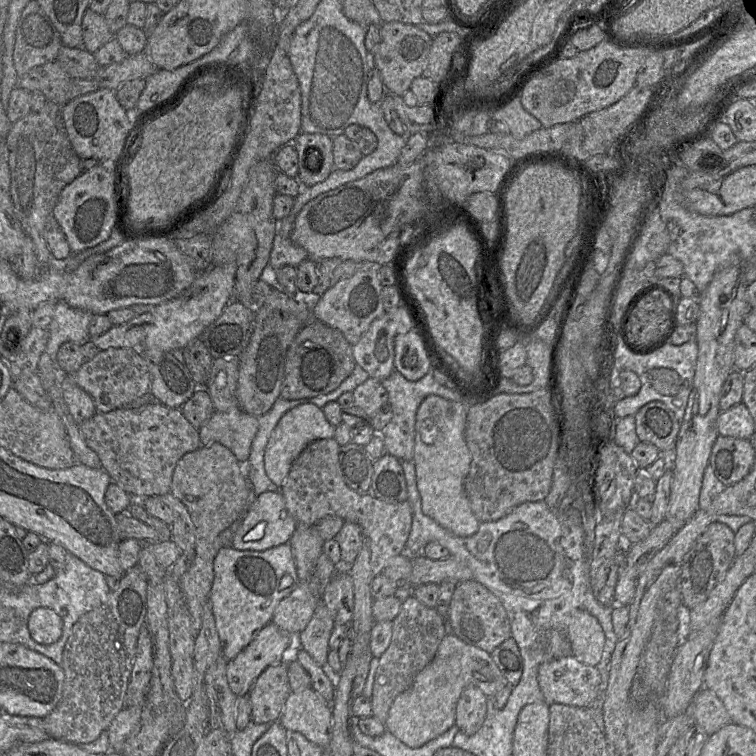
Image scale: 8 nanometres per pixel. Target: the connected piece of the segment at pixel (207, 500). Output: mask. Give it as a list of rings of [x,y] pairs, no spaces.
[[[212,443],[183,455],[172,476],[171,493],[186,506],[196,528],[194,560],[178,579],[195,636],[201,627],[204,605],[212,589],[218,536],[237,519],[243,519],[248,511],[248,479],[243,464],[227,447]]]

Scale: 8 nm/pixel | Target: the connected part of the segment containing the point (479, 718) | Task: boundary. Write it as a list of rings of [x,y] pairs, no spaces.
[[[466,687],[457,702],[455,725],[466,735],[475,734],[487,715],[488,697],[477,687]]]

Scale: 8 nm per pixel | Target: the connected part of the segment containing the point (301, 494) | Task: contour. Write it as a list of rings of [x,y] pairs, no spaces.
[[[334,438],[311,442],[292,464],[280,491],[286,508],[297,524],[315,525],[326,516],[338,516],[357,524],[370,546],[370,563],[374,577],[381,575],[386,563],[403,551],[412,524],[408,500],[386,503],[369,494],[358,494],[344,482],[338,462],[340,445]]]

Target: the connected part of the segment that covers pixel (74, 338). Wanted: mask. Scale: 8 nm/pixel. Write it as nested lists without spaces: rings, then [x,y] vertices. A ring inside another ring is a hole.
[[[64,301],[56,303],[53,319],[46,330],[49,333],[45,352],[56,361],[60,346],[65,342],[79,345],[90,340],[88,327],[93,315],[88,311],[70,307]]]

